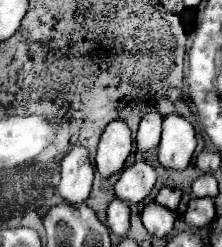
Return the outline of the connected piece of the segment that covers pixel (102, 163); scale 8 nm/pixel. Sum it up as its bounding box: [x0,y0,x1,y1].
[96,120,132,178]

